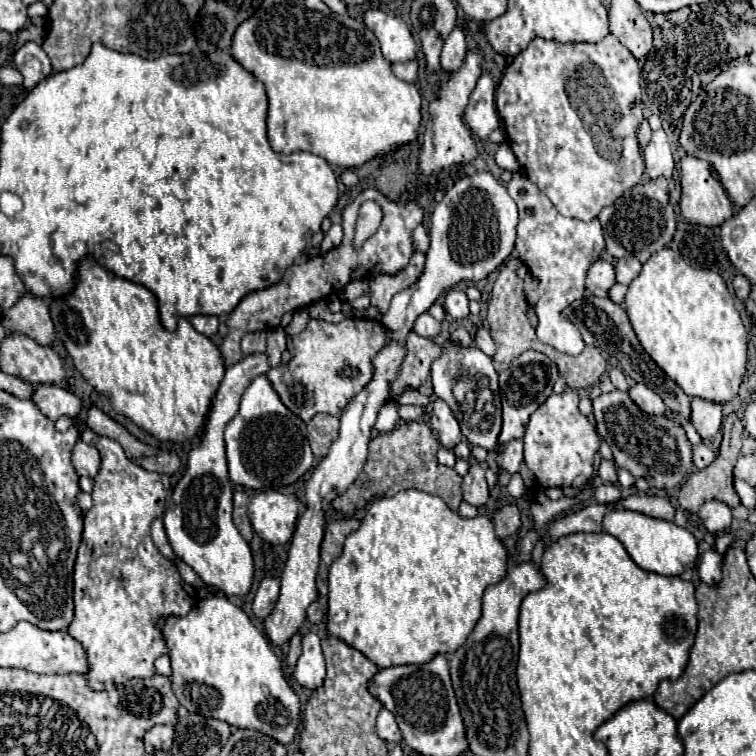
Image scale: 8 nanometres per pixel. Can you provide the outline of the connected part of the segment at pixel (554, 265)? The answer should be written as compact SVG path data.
M514 172L512 180L506 184L506 190L520 210L516 238L518 258L528 266L530 274L538 280L540 300L534 304L538 316L536 336L544 344L554 346L560 352L578 356L584 350L584 340L578 328L564 316L564 310L584 294L586 272L604 252L602 226L596 218L590 222L582 222L576 218L560 216L552 202L536 188L536 184L532 184L528 176L520 172Z

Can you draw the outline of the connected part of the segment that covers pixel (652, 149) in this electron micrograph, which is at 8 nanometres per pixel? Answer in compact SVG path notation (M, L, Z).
M664 130L652 132L648 146L642 150L642 156L646 162L648 178L652 178L652 180L656 180L660 176L664 176L666 180L672 178L674 158L672 158L672 150L670 150L670 144L668 144Z

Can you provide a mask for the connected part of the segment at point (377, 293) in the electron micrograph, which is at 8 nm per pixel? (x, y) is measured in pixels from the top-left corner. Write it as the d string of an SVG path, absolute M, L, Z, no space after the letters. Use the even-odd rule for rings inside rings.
M414 252L414 256L410 258L408 266L402 268L396 274L376 274L370 278L370 298L372 298L372 306L376 306L382 314L388 310L388 304L392 300L392 296L404 288L408 288L410 284L414 284L420 276L424 268L424 254L422 252Z

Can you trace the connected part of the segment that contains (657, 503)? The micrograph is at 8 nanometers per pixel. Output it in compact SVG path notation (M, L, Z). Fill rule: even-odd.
M634 494L630 498L624 498L620 502L614 504L616 508L628 508L640 514L648 514L654 518L662 518L662 520L674 520L674 504L668 498L662 496L646 496L646 494Z

